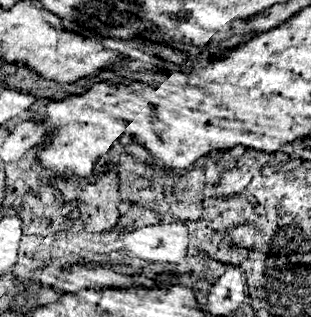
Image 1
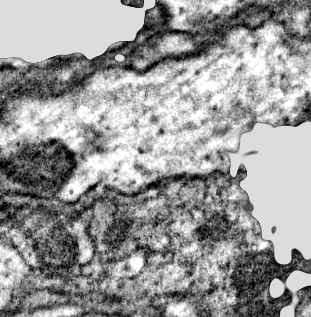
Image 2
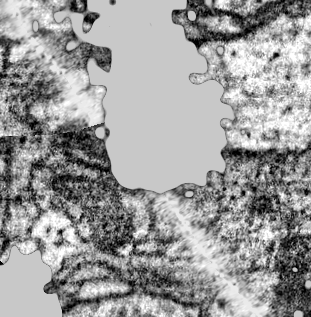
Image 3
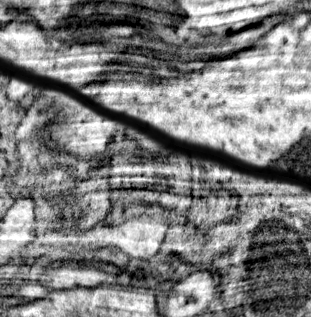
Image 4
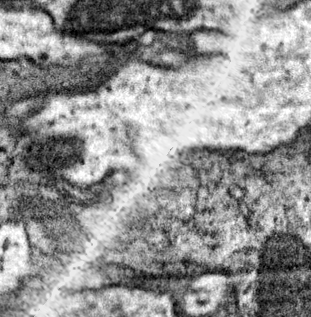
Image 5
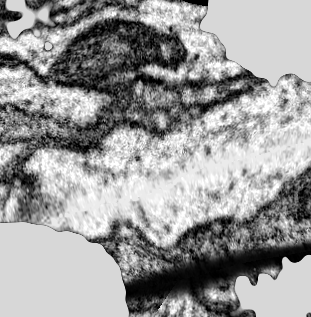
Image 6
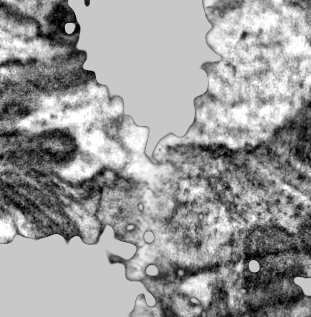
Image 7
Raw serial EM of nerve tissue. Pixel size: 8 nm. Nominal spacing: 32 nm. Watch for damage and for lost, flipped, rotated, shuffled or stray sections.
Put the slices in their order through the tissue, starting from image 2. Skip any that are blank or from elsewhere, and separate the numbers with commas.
2, 3, 7, 5, 6, 4, 1

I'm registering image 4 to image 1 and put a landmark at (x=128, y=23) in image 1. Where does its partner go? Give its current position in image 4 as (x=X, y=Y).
(x=127, y=19)

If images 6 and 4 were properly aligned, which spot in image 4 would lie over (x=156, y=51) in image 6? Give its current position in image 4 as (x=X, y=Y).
(x=154, y=15)

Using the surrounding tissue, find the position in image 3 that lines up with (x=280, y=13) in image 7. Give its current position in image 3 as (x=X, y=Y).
(x=310, y=37)

